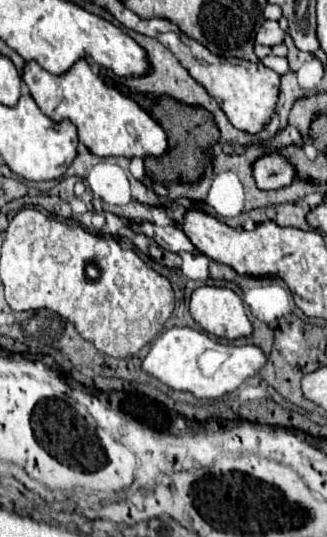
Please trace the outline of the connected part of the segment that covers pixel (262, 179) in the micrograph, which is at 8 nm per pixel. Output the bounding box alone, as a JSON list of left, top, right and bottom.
[254,153,294,189]

